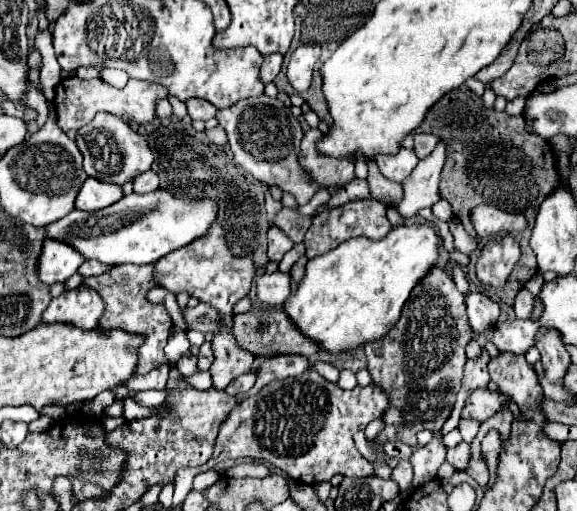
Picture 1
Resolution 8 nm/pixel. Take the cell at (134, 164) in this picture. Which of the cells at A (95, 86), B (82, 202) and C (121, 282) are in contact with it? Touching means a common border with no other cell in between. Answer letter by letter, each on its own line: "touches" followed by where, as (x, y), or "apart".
A: touches (104, 112)
B: touches (105, 181)
C: apart

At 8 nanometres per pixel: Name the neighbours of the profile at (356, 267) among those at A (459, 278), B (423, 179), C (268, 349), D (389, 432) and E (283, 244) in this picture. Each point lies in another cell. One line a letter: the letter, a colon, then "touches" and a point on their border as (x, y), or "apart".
A: apart
B: touches (409, 222)
C: touches (307, 336)
D: touches (402, 308)
E: apart

